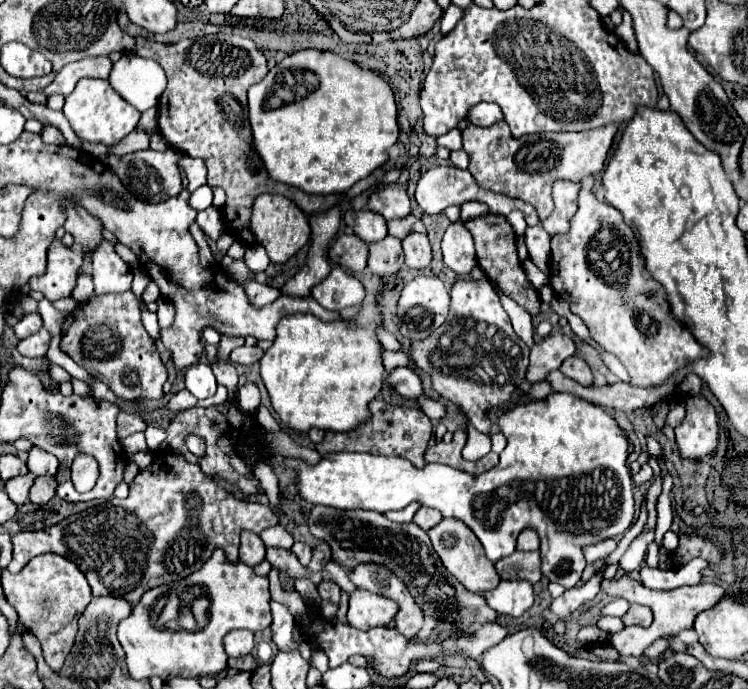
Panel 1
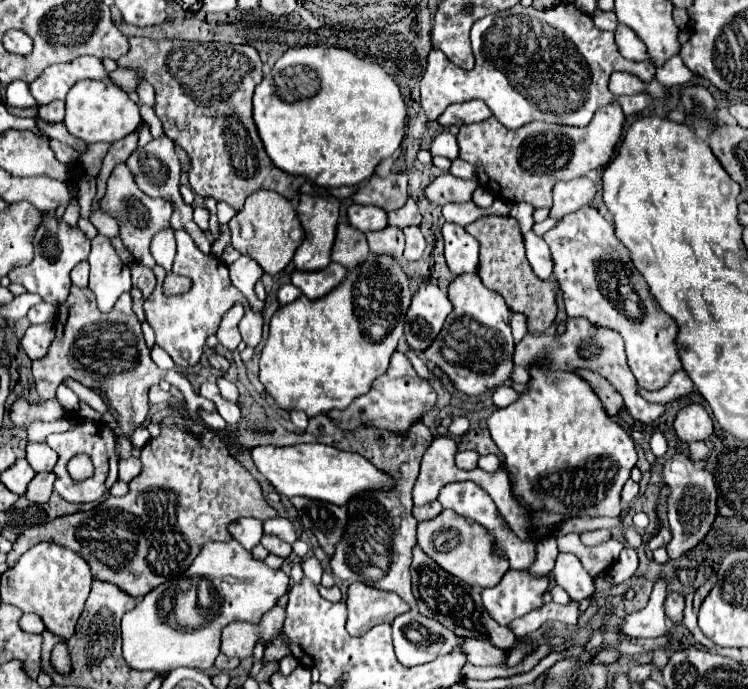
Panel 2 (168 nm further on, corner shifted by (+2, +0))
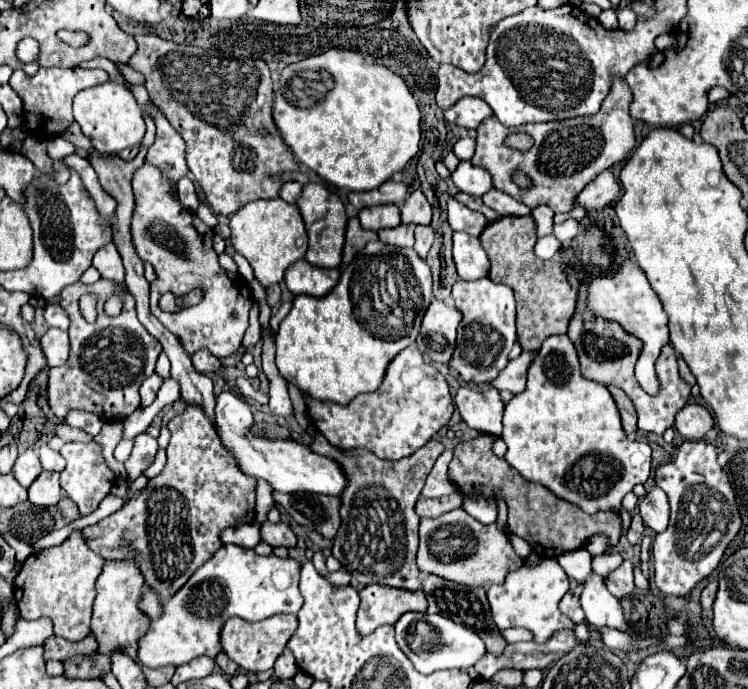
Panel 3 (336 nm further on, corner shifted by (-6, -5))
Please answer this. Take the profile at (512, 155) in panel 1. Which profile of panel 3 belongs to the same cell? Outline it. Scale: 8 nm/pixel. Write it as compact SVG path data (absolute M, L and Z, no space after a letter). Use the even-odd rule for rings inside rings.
M613 77L611 91L601 105L601 111L587 117L573 117L565 121L549 123L529 123L519 129L509 129L499 123L497 117L485 119L477 127L477 151L473 163L489 169L493 175L493 185L509 193L519 203L535 209L539 205L549 205L555 213L569 213L575 207L577 195L593 181L601 171L621 163L635 147L633 119L629 117L631 89L623 77ZM513 131L529 133L535 139L535 145L527 151L517 151L505 145L505 137ZM513 171L525 171L533 179L531 189L519 189L511 181Z

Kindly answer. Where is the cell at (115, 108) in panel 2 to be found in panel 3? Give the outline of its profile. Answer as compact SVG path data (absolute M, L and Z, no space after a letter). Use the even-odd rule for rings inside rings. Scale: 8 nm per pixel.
M107 81L99 87L85 89L77 93L73 99L73 117L79 123L85 137L91 139L93 147L99 153L119 153L127 147L135 147L141 143L145 135L145 121L143 121L143 109L137 105L133 93L113 81Z

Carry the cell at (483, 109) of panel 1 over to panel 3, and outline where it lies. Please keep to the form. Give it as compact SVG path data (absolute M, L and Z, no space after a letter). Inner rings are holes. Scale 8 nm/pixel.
M461 97L457 105L445 109L445 119L465 129L477 129L477 125L491 115L493 115L493 109L479 97Z

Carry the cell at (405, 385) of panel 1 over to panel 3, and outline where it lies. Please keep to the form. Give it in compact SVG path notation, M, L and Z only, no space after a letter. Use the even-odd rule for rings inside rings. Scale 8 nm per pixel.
M411 345L395 355L395 359L389 363L383 383L375 393L357 395L349 405L337 405L331 401L319 401L305 397L307 403L307 415L311 423L319 429L319 433L337 449L351 451L351 449L367 449L371 453L377 453L377 457L387 461L399 461L403 457L409 457L419 447L423 447L441 427L445 427L453 415L453 399L449 393L449 385L445 377L425 361L421 351Z

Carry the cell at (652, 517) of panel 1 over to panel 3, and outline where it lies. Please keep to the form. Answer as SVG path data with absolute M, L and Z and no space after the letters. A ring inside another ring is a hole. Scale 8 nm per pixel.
M615 551L605 552L597 555L597 557L593 557L593 571L605 578L621 565L621 561L623 559L621 559L619 553L615 553Z

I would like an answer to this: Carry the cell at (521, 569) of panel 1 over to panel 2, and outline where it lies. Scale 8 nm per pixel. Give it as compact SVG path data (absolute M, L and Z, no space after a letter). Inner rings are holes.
M547 536L543 540L537 542L537 554L535 554L535 562L527 568L529 574L533 576L547 576L553 566L555 566L555 558L557 558L557 542L553 536Z

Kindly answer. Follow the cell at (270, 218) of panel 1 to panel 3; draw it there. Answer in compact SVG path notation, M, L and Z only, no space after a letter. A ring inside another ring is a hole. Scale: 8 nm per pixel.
M257 199L245 203L229 221L233 247L249 261L255 279L267 289L269 285L281 283L285 269L307 253L307 233L301 213L295 205L283 199Z

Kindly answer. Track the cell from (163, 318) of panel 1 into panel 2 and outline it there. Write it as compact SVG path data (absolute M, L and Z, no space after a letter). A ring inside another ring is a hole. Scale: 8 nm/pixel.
M133 262L129 268L131 268L131 274L133 274L133 286L137 286L143 292L143 296L149 298L153 294L153 290L155 290L153 272L147 266L137 264L137 262Z

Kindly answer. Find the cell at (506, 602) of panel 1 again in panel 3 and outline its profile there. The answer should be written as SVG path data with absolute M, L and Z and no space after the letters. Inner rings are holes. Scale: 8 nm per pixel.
M541 557L537 565L523 565L521 569L507 573L505 583L491 585L487 589L491 617L499 631L507 627L523 627L533 633L535 643L545 643L557 631L575 627L573 621L565 617L557 607L561 597L567 593L567 589L569 589L569 579L561 569L561 565L557 563L557 559Z

